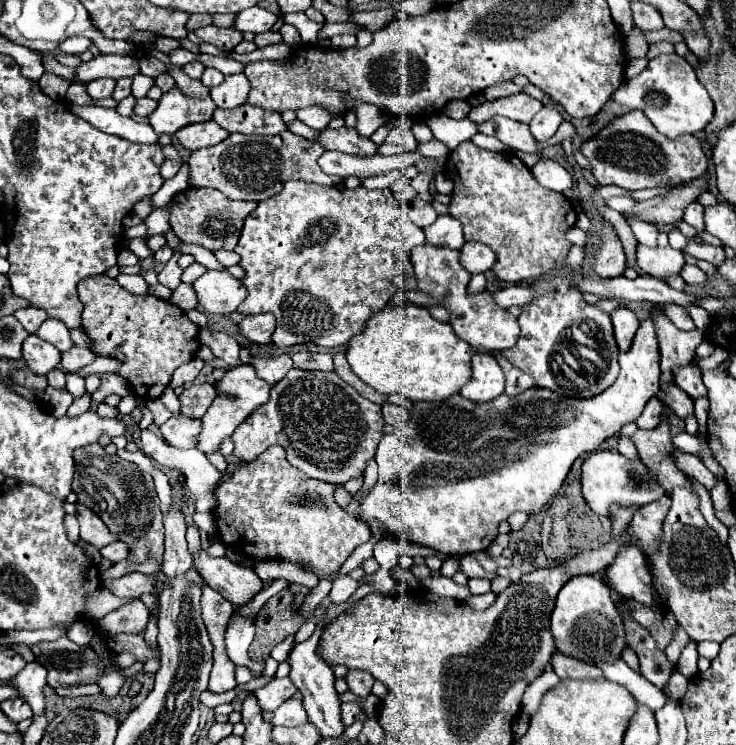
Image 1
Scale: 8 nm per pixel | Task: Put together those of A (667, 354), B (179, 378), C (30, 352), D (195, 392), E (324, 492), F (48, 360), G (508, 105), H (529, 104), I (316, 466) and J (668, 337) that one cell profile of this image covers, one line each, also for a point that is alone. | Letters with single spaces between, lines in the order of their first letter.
A J
B
C F
D
E
G H
I

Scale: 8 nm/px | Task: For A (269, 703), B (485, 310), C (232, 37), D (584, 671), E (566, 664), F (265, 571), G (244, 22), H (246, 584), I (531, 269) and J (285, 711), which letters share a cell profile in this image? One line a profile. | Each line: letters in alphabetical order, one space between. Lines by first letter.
A
B
C
D E
F
G
H
I
J

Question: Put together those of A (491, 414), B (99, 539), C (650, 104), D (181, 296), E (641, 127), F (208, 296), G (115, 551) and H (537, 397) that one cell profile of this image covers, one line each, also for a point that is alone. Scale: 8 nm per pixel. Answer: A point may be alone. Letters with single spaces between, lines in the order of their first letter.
A H
B
C
D
E
F
G

